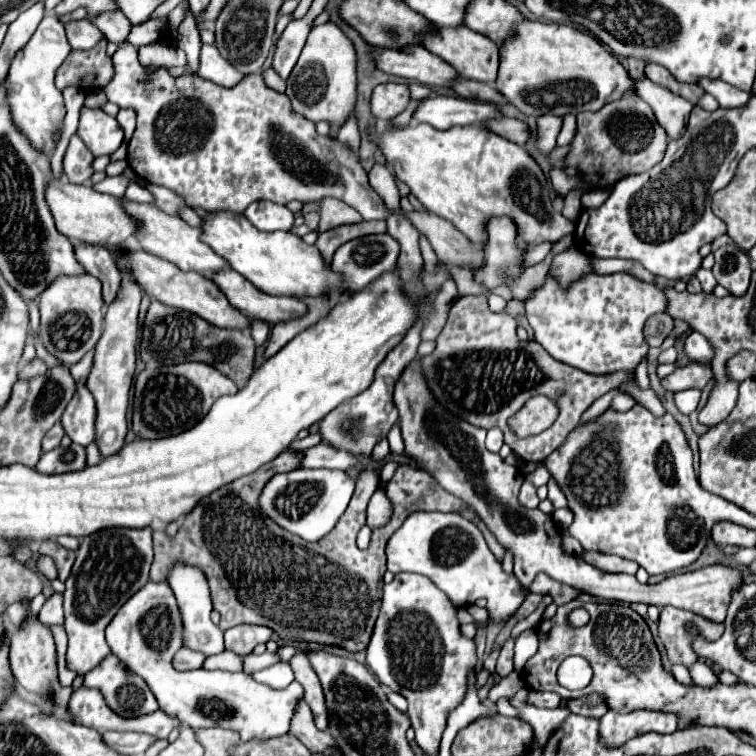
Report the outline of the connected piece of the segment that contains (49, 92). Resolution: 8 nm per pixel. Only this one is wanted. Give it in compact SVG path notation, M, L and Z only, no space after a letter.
M50 12L42 18L30 42L18 50L8 72L8 102L14 114L14 122L18 122L18 128L30 138L30 142L34 142L34 146L46 154L54 150L54 132L60 128L66 114L62 92L54 86L54 74L68 54L70 44L64 34L64 24L56 14Z

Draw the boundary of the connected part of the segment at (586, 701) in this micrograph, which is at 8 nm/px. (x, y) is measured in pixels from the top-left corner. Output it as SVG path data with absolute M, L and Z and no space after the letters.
M588 694L588 696L580 696L576 700L568 700L566 706L572 714L582 714L582 716L594 718L594 720L600 720L602 714L608 712L606 702L602 702L602 698L598 698L598 694Z

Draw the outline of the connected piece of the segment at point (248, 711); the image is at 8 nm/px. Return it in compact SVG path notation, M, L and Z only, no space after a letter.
M148 582L118 610L106 628L106 642L134 674L146 680L160 708L190 728L218 726L236 730L244 742L264 742L290 732L294 710L302 698L302 686L298 682L292 682L284 690L274 690L244 672L176 672L172 668L172 656L184 646L182 628L182 616L178 614L170 586L166 582Z

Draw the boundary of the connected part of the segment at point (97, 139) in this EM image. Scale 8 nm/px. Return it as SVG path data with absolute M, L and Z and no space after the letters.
M82 106L80 110L80 124L76 134L82 138L82 142L94 156L116 152L124 140L124 132L116 118L108 116L100 108L86 106Z

